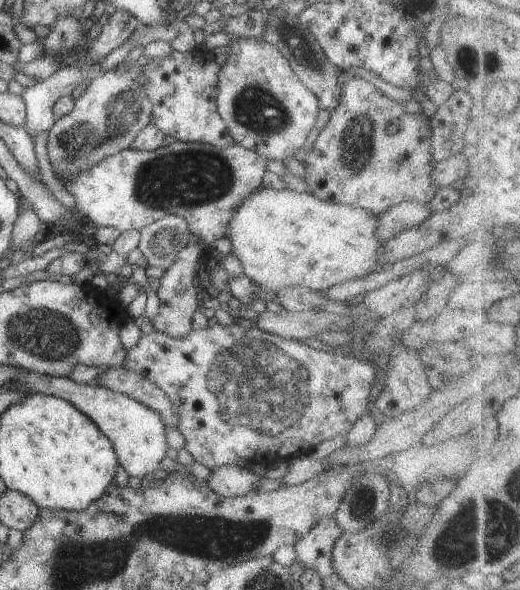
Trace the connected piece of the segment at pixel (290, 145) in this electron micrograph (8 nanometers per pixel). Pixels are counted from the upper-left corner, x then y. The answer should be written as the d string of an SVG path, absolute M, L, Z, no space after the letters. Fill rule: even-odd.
M236 38L230 42L228 60L219 69L216 86L218 114L228 126L227 134L243 147L264 159L284 161L303 148L310 130L317 125L320 106L316 94L299 80L288 60L272 44L261 38Z

